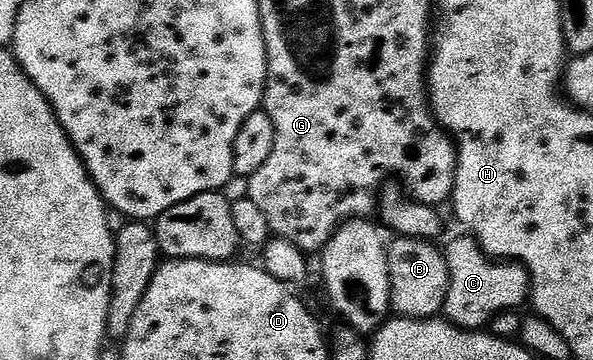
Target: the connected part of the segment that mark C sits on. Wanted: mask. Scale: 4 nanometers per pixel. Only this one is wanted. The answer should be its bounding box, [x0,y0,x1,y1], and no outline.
[443,235,531,330]

